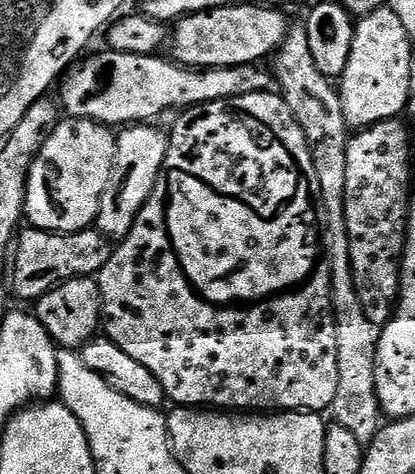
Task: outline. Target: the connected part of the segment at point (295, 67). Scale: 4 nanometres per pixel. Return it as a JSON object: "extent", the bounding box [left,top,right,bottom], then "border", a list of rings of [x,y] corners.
{"extent":[275,26,383,445],"border":[[[290,26],[285,40],[275,52],[276,59],[275,79],[279,94],[287,101],[291,113],[295,113],[309,142],[309,152],[313,158],[315,173],[319,177],[319,189],[327,217],[327,257],[331,261],[333,312],[339,341],[339,393],[335,393],[331,419],[333,423],[343,425],[343,429],[355,433],[355,437],[359,437],[359,441],[367,445],[383,425],[383,412],[379,405],[375,379],[375,357],[381,328],[367,318],[367,313],[363,313],[351,269],[351,241],[347,237],[345,216],[347,145],[351,129],[343,117],[340,90],[327,76],[319,73],[315,66],[315,57],[311,57],[311,45],[307,41],[304,26]]]}

